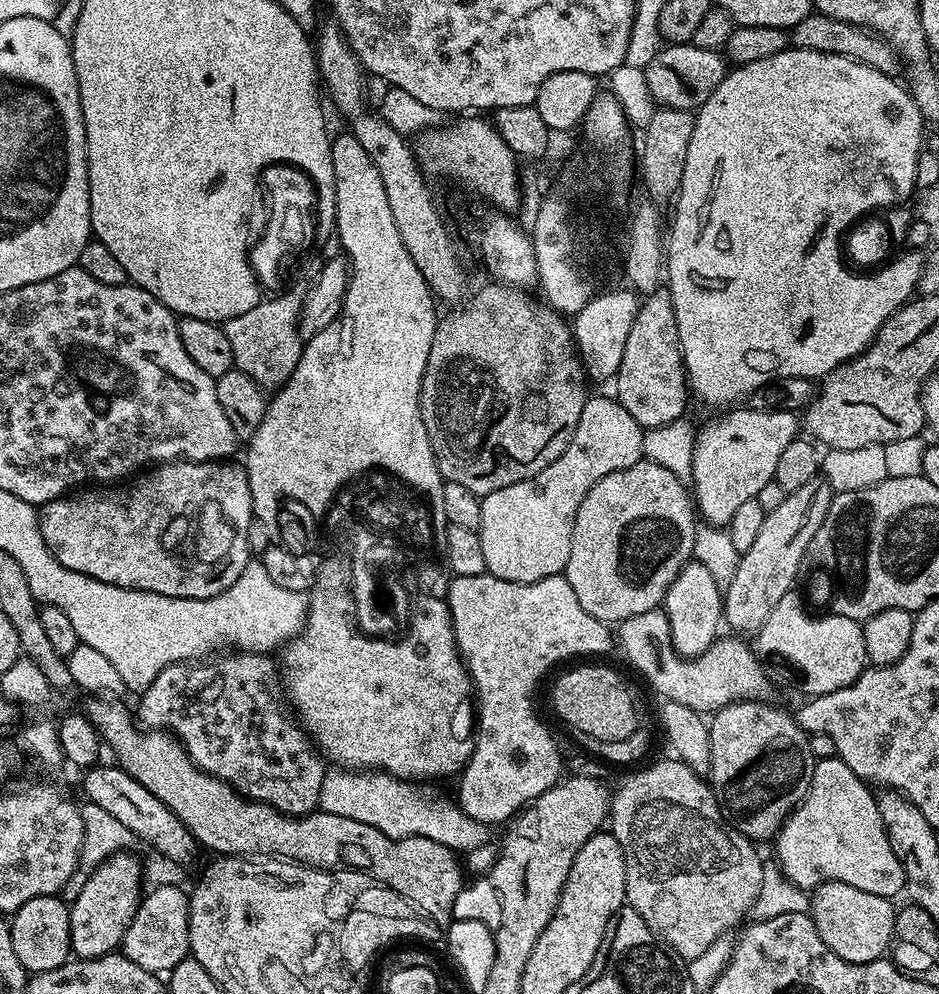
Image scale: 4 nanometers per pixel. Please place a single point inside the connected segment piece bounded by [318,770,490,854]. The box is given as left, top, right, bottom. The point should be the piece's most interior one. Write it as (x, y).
(372, 796)

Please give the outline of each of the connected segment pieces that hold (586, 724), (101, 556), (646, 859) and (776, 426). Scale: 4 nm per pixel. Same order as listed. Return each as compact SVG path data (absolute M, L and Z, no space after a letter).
M600 662L581 663L581 668L572 668L557 678L552 688L552 708L580 736L602 742L621 741L638 727L636 708L623 678L614 669L596 663Z
M178 460L157 467L153 471L156 473L152 477L144 476L148 474L140 474L123 486L100 486L97 487L100 488L97 492L88 492L85 496L61 496L59 500L51 500L48 504L43 505L40 516L42 538L46 542L50 554L54 554L54 558L58 562L62 562L62 566L66 566L66 570L86 574L98 582L106 582L123 588L137 588L143 592L153 592L159 596L169 596L170 598L214 598L218 594L222 594L222 590L229 588L240 577L242 570L246 570L250 559L248 531L252 529L254 517L252 515L252 495L250 494L248 470L247 467L240 465L239 468L238 465L232 463L236 462Z
M675 758L660 760L657 764L652 764L649 768L634 773L617 792L614 792L610 800L610 831L614 838L618 838L618 846L622 846L624 865L626 866L624 899L627 907L638 910L638 914L642 914L646 926L650 926L652 933L659 936L661 941L681 961L687 962L698 958L698 954L706 954L706 950L710 950L710 946L714 941L729 931L727 928L735 920L741 919L740 921L743 921L745 919L743 916L747 917L751 913L752 903L756 900L756 895L766 871L765 865L760 865L760 856L756 853L757 845L749 840L747 836L741 836L725 827L722 823L720 803L716 801L716 796L712 793L711 783L701 773L694 771L688 764L684 764L683 761Z
M740 406L724 414L695 433L693 446L690 488L703 523L713 526L728 525L734 510L755 500L758 490L776 479L782 450L798 439L802 428L794 412L760 412L751 406Z

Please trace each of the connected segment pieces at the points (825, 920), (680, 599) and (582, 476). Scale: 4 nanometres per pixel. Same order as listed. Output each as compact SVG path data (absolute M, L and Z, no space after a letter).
M825 880L810 896L810 915L822 942L838 954L847 964L869 964L881 959L889 951L897 905L889 897L866 894L858 886L846 886L846 882Z
M691 560L685 564L682 571L676 576L674 582L667 590L664 596L662 610L668 619L668 633L672 639L672 648L678 655L685 658L695 658L704 653L708 647L718 638L720 626L722 627L722 588L716 583L716 579L706 566L700 562Z
M589 395L586 406L582 406L582 418L578 418L578 426L558 459L546 470L481 499L479 533L488 572L523 584L561 575L570 558L572 531L582 498L606 474L626 470L642 459L644 434L645 429L611 395Z

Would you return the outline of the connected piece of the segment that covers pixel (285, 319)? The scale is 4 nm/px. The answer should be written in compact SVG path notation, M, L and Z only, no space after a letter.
M296 284L285 287L283 290L261 299L246 314L238 314L238 318L230 318L223 321L222 327L226 339L230 342L230 350L234 350L234 366L239 372L245 372L250 378L254 378L262 386L279 386L285 384L292 377L292 371L298 366L302 351L302 341L298 325L300 323L300 311L304 305L304 297L308 294L309 285Z

